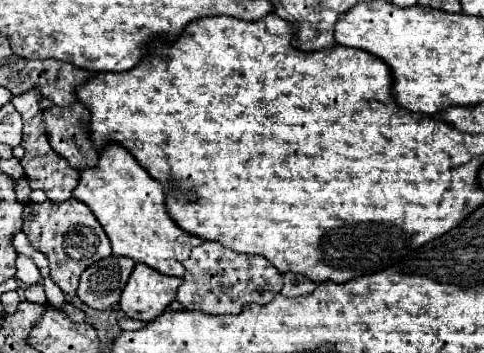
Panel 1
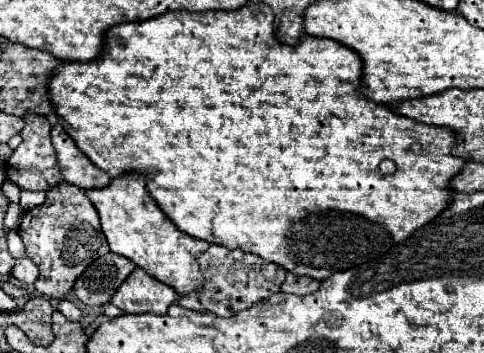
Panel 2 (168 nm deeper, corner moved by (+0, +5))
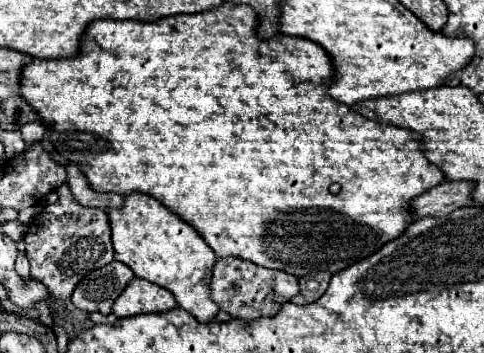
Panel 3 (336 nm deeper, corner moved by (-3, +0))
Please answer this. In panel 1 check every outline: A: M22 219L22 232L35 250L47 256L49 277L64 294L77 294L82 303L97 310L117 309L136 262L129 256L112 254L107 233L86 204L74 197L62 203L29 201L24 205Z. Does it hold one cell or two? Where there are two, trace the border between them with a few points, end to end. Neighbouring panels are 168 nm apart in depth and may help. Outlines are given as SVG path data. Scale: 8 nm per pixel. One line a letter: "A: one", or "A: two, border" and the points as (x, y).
A: two, border (111, 254), (94, 261), (80, 274), (76, 288), (77, 293)

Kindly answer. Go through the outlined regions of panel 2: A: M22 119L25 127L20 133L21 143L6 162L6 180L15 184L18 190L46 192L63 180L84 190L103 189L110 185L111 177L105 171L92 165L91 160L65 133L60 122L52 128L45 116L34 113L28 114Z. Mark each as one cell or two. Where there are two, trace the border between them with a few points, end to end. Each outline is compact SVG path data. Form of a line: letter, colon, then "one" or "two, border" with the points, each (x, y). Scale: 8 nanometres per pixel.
A: two, border (52, 128), (50, 131), (51, 144), (55, 151), (60, 175), (64, 179)

